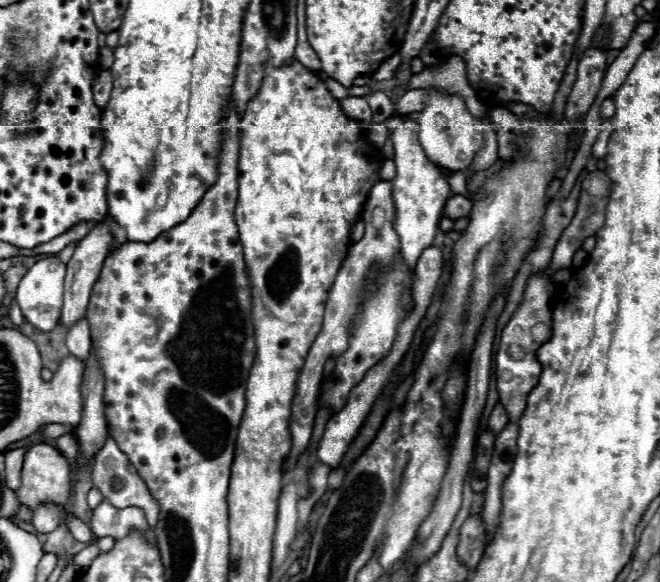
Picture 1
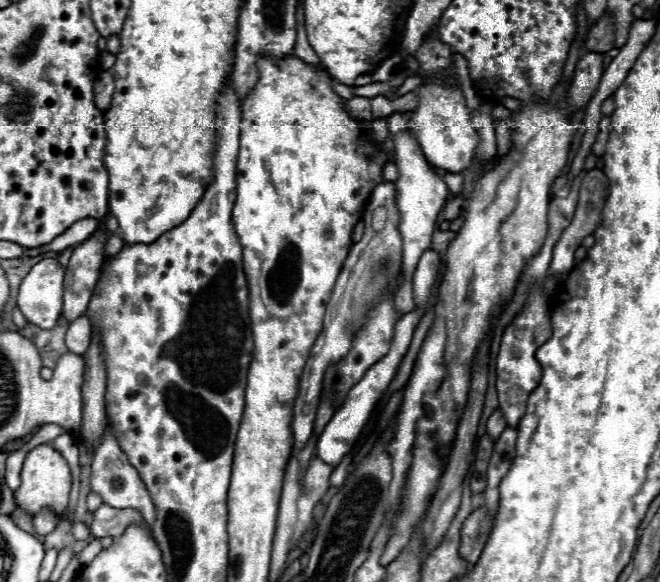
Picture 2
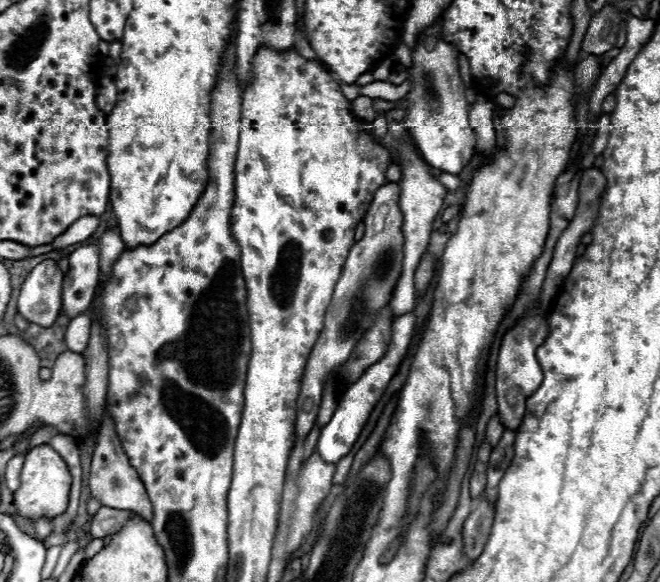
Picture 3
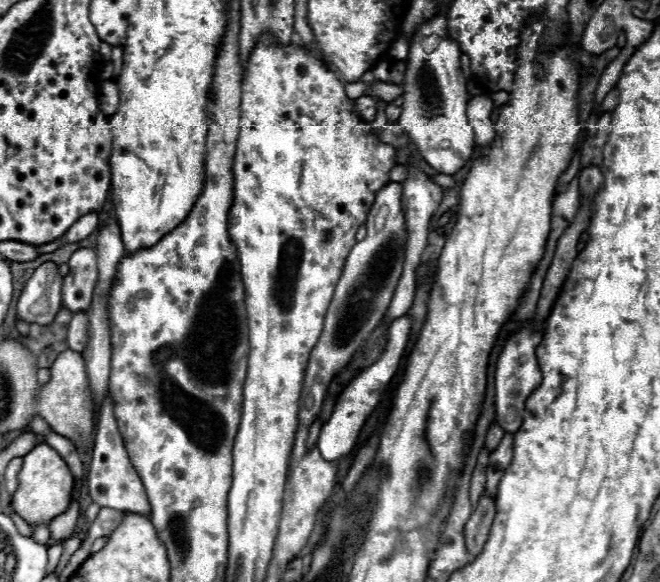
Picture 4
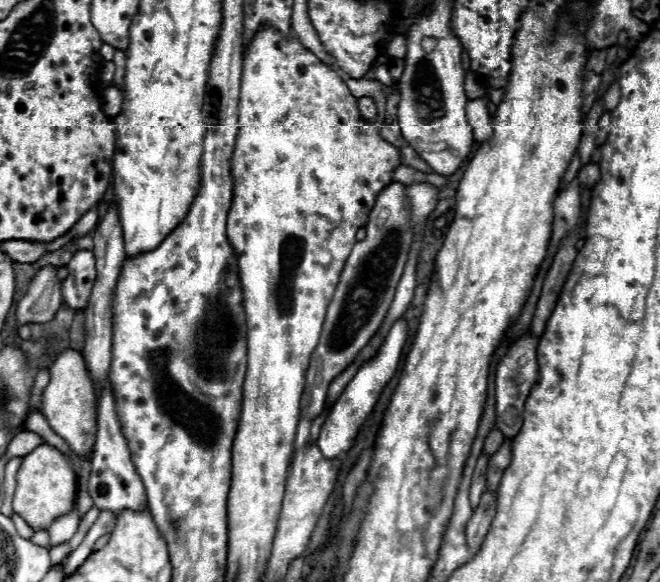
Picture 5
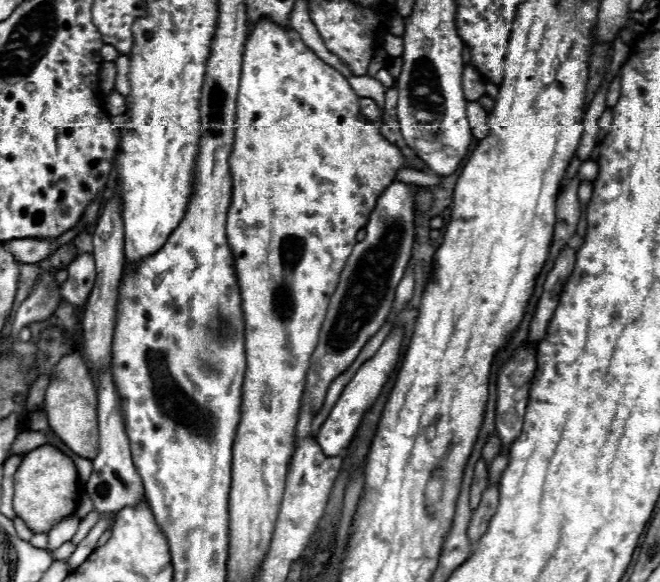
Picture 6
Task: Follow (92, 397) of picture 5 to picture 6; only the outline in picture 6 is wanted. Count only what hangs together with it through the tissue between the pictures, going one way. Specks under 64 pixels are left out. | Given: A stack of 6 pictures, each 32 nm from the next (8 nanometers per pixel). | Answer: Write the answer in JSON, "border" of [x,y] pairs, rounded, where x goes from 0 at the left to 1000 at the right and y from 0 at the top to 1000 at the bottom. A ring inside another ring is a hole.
{"border":[[[103,608],[82,632],[67,684],[67,708],[85,749],[118,784],[142,790],[148,780],[148,718],[145,718],[145,663],[133,629],[120,608]]]}

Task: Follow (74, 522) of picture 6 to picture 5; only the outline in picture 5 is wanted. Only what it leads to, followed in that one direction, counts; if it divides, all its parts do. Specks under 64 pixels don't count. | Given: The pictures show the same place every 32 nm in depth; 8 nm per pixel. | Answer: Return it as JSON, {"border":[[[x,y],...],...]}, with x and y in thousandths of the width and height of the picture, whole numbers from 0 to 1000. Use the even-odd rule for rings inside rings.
{"border":[[[112,869],[112,876],[100,887],[91,887],[73,911],[73,921],[76,921],[76,942],[82,938],[91,938],[94,931],[106,928],[112,921],[112,914],[118,911],[118,897],[121,897],[121,887],[118,887],[118,876]]]}

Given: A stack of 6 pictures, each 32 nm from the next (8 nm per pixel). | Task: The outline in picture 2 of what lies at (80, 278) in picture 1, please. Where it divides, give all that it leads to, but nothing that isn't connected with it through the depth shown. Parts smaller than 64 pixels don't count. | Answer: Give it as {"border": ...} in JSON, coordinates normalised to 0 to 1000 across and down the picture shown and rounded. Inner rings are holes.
{"border":[[[142,399],[124,419],[118,419],[106,440],[106,454],[97,474],[97,529],[94,543],[109,553],[133,533],[142,491],[155,464],[158,399]]]}

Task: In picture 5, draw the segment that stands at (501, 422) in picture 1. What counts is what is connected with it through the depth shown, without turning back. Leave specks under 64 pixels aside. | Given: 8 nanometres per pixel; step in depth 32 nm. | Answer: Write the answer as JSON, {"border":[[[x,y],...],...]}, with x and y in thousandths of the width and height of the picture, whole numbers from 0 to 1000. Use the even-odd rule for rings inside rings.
{"border":[[[748,735],[748,739],[739,746],[736,759],[733,759],[733,780],[736,780],[736,787],[745,787],[745,784],[755,777],[758,763],[761,763],[761,746],[758,746],[755,735]]]}

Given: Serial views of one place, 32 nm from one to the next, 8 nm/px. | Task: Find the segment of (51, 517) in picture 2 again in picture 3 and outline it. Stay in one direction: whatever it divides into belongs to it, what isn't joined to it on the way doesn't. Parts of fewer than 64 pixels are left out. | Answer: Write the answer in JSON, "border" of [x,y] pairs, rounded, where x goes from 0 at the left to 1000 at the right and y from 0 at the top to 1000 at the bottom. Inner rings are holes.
{"border":[[[58,893],[55,900],[52,900],[52,921],[61,928],[61,931],[67,931],[73,921],[76,921],[76,914],[79,914],[79,893]]]}

